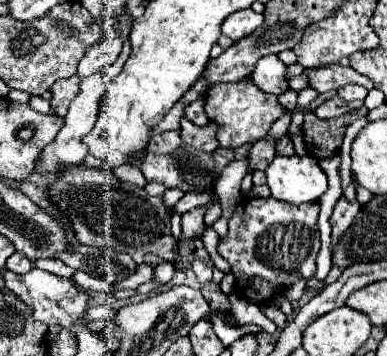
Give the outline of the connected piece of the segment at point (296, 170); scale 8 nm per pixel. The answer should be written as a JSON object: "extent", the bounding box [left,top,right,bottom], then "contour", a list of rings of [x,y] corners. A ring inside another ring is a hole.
{"extent":[265,156,329,204],"contour":[[[275,156],[265,174],[271,196],[289,204],[317,202],[329,188],[327,174],[309,156]]]}

